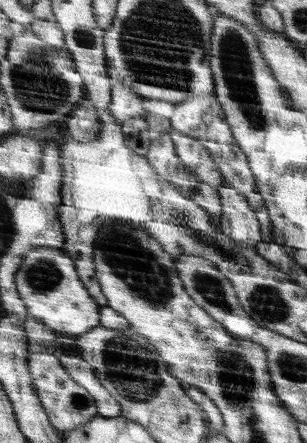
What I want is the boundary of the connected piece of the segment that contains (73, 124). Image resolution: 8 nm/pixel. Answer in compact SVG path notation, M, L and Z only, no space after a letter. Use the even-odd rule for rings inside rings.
M88 99L75 109L67 122L71 137L78 141L96 141L103 132L101 113Z

